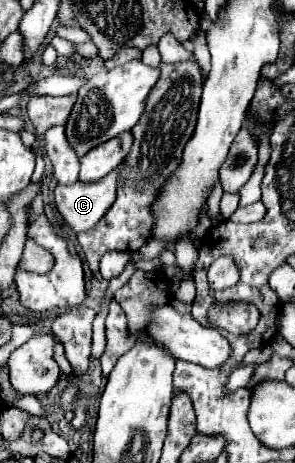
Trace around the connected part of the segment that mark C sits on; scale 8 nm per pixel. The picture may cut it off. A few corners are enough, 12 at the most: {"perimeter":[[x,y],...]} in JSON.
{"perimeter":[[116,167],[96,183],[58,185],[56,209],[74,233],[116,201]]}

